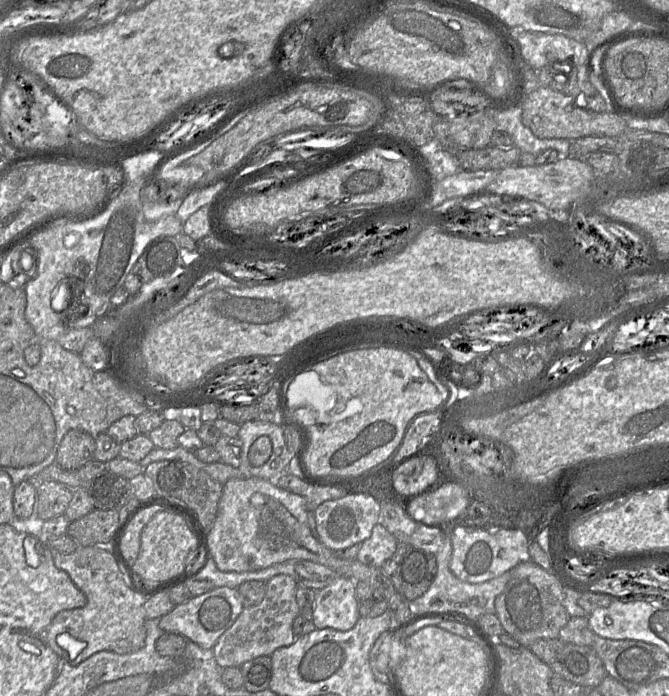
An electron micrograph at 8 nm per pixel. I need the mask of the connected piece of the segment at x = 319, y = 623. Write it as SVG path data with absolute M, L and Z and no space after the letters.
M338 576L330 584L316 591L312 621L317 629L347 631L354 627L360 618L360 601L356 597L353 579Z

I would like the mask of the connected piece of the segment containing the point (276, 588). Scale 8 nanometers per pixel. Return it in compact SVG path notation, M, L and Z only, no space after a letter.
M278 574L268 580L262 601L244 607L233 625L217 640L213 652L217 663L224 667L240 667L244 662L260 656L271 656L280 647L291 645L296 636L292 631L294 618L299 615L296 602L298 583L293 576Z

